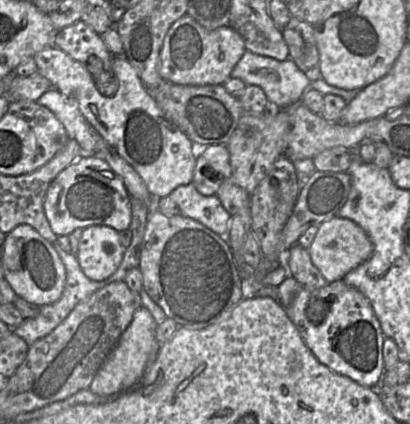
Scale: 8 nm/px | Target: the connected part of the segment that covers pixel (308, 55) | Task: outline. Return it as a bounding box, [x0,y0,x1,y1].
[282,17,322,82]

